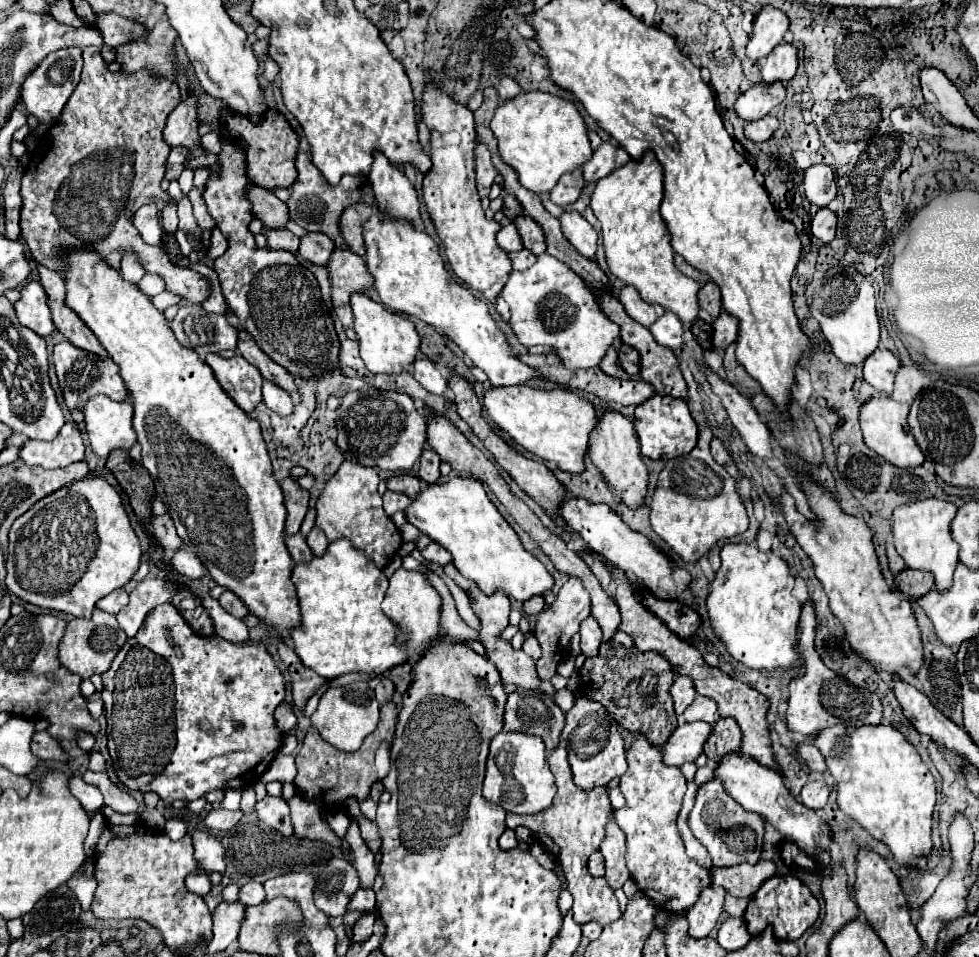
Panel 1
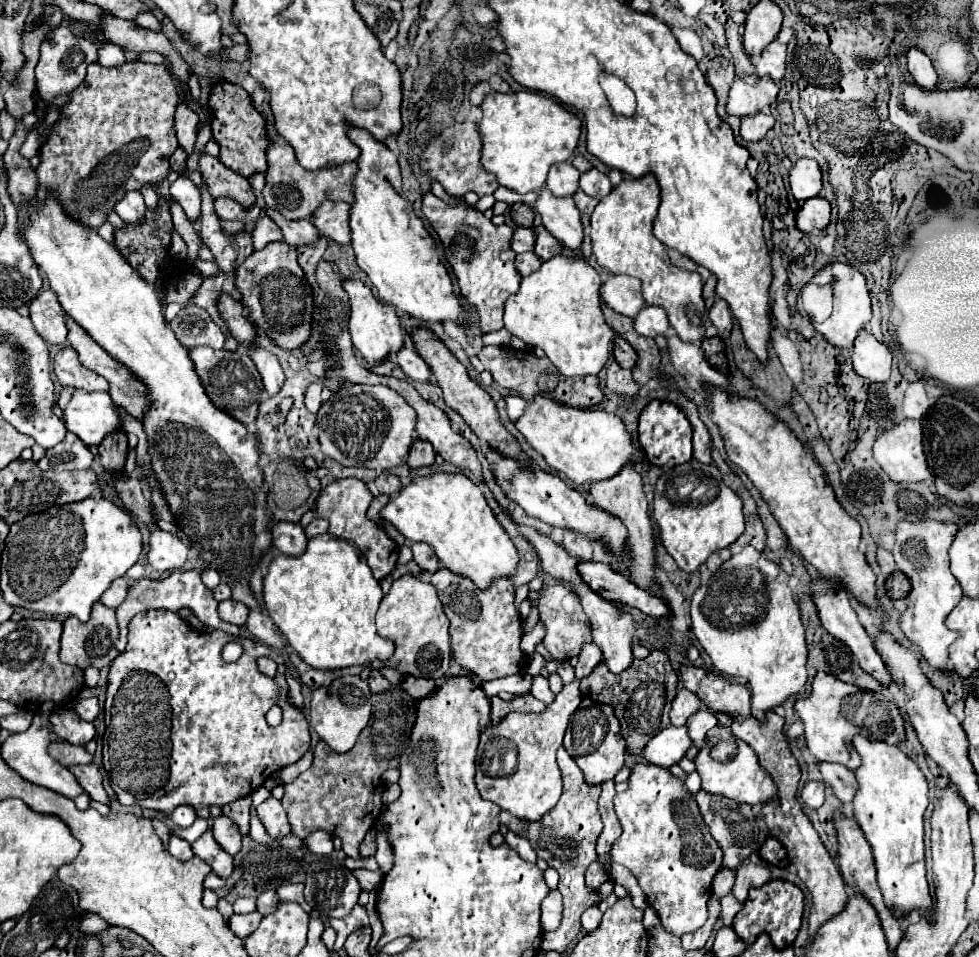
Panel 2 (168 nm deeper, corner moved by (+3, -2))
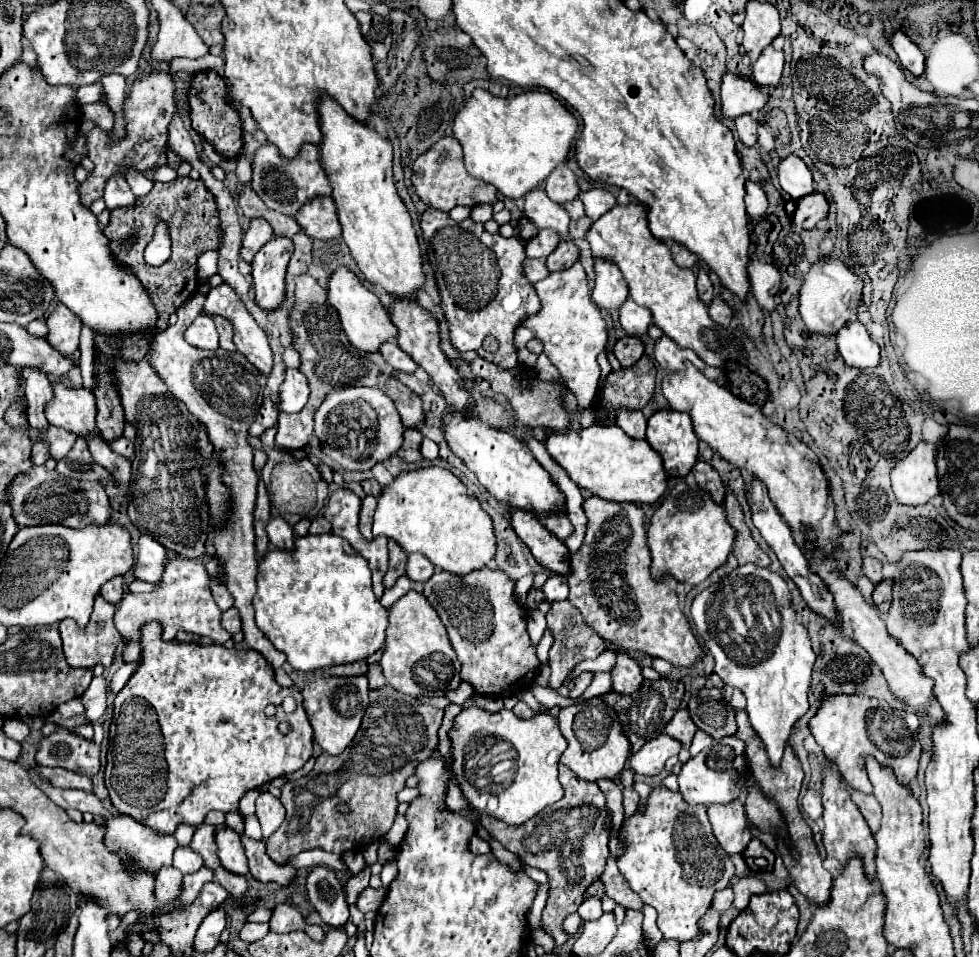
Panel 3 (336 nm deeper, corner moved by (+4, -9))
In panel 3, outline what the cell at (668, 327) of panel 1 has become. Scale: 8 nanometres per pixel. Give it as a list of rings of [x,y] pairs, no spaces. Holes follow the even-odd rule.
[[[628,298],[620,308],[620,324],[630,336],[644,336],[652,324],[652,314]]]

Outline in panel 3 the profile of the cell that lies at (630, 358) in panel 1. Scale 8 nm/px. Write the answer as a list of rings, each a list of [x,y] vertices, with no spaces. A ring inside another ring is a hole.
[[[636,336],[620,338],[616,342],[616,346],[614,346],[614,354],[620,360],[622,368],[628,368],[634,362],[638,362],[638,358],[644,354],[644,342],[640,338],[636,338]]]

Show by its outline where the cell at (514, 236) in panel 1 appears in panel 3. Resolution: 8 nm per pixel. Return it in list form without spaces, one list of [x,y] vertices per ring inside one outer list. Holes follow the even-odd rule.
[[[540,230],[540,234],[536,238],[532,238],[530,242],[526,242],[526,256],[528,258],[550,256],[554,252],[554,248],[560,244],[560,240],[562,238],[558,238],[558,232]]]

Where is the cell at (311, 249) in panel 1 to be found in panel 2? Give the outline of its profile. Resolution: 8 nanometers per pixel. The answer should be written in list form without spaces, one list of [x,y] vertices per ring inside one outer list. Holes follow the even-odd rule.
[[[267,209],[265,213],[281,227],[283,239],[295,249],[303,247],[303,245],[315,245],[321,237],[321,233],[317,233],[317,229],[311,221],[305,221],[305,219],[289,221],[289,219],[285,219],[283,215],[279,215],[277,211],[271,211],[271,209]]]

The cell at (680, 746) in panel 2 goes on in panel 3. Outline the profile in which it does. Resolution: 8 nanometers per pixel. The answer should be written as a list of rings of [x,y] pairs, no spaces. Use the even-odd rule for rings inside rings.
[[[660,734],[652,740],[648,740],[636,754],[630,756],[628,766],[636,774],[644,776],[656,776],[664,770],[664,764],[670,756],[676,756],[680,752],[680,742],[670,738],[668,734]]]

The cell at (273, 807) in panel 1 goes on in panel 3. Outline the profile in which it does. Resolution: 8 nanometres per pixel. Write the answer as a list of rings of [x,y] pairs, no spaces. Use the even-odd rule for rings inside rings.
[[[264,790],[256,800],[256,816],[262,826],[264,838],[270,838],[284,820],[284,806],[276,796]]]

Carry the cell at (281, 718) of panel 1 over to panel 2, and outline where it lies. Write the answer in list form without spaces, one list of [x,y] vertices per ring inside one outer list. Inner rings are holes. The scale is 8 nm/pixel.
[[[289,671],[285,672],[286,681],[289,686],[288,698],[291,703],[297,705],[297,709],[303,709],[303,696],[301,693],[302,684],[297,681]]]

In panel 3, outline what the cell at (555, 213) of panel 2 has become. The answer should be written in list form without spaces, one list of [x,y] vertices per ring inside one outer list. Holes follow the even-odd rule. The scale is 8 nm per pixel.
[[[476,88],[470,100],[456,112],[454,138],[464,148],[464,166],[470,176],[494,184],[506,198],[526,198],[524,216],[536,228],[552,228],[562,240],[568,236],[570,216],[560,204],[554,204],[544,190],[536,188],[548,174],[566,160],[570,142],[578,130],[576,118],[550,92],[522,92],[514,98],[500,98],[488,90]]]

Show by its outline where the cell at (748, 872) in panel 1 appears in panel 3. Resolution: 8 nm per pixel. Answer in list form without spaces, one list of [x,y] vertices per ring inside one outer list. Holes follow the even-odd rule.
[[[744,876],[732,886],[732,890],[734,890],[734,908],[746,910],[752,896],[766,892],[766,884],[756,876]]]

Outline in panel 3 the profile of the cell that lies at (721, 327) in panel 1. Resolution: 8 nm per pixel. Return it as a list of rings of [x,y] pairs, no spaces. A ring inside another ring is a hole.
[[[714,298],[714,300],[712,300],[712,304],[710,304],[710,318],[712,318],[716,324],[728,328],[728,324],[732,322],[732,316],[734,316],[732,308],[730,308],[722,298]]]

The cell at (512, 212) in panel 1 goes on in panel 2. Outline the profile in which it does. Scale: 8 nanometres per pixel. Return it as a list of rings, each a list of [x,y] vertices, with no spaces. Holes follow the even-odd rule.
[[[513,203],[509,207],[509,215],[511,215],[511,219],[513,219],[513,223],[517,227],[531,227],[533,225],[533,217],[535,217],[533,209],[523,205],[523,203]]]

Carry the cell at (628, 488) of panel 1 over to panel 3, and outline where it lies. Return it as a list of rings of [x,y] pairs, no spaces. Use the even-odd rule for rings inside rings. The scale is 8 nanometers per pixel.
[[[592,496],[584,500],[584,514],[588,518],[588,530],[584,536],[582,548],[572,556],[570,562],[570,596],[568,600],[582,612],[584,620],[610,644],[624,648],[626,652],[640,652],[654,658],[668,660],[678,668],[690,668],[698,660],[702,660],[704,652],[678,604],[676,586],[678,582],[670,576],[654,582],[650,574],[650,550],[646,544],[646,530],[644,530],[644,512],[636,504],[616,504]]]

